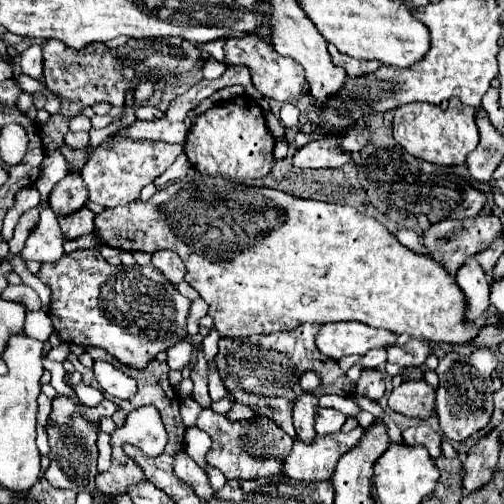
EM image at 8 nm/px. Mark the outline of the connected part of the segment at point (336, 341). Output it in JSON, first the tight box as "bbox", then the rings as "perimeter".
{"bbox":[315,323,397,359],"perimeter":[[[327,323],[317,333],[315,341],[323,355],[341,359],[345,355],[365,355],[375,347],[395,345],[397,335],[363,323]]]}

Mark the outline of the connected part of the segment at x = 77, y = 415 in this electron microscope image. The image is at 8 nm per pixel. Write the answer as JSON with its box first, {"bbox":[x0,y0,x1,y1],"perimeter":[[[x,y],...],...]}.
{"bbox":[45,395,117,495],"perimeter":[[[59,395],[53,399],[53,411],[49,417],[49,427],[47,427],[47,435],[49,435],[49,445],[51,445],[51,467],[45,473],[45,479],[53,485],[53,487],[63,487],[63,489],[71,489],[75,493],[87,491],[91,495],[97,493],[95,487],[95,475],[97,475],[97,433],[91,427],[89,421],[97,423],[101,417],[111,417],[117,411],[117,403],[105,399],[101,401],[95,409],[83,407],[79,409],[75,405],[75,401],[71,397]]]}

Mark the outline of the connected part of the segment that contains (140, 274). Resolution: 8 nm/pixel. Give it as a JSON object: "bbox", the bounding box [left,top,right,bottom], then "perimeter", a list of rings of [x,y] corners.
{"bbox":[39,249,191,369],"perimeter":[[[97,249],[65,253],[55,263],[43,263],[39,279],[53,291],[49,317],[65,343],[101,347],[119,363],[143,369],[157,353],[171,349],[187,337],[187,315],[191,301],[185,299],[153,265],[119,267],[109,265]]]}

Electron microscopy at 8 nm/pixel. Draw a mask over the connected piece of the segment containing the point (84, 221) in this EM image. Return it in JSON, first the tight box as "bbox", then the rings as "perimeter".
{"bbox":[59,207,95,241],"perimeter":[[[87,207],[79,209],[79,213],[71,213],[71,217],[59,221],[61,231],[63,231],[63,239],[73,241],[73,239],[79,239],[83,235],[93,233],[93,229],[95,229],[93,219],[95,219],[95,213],[89,211]]]}

